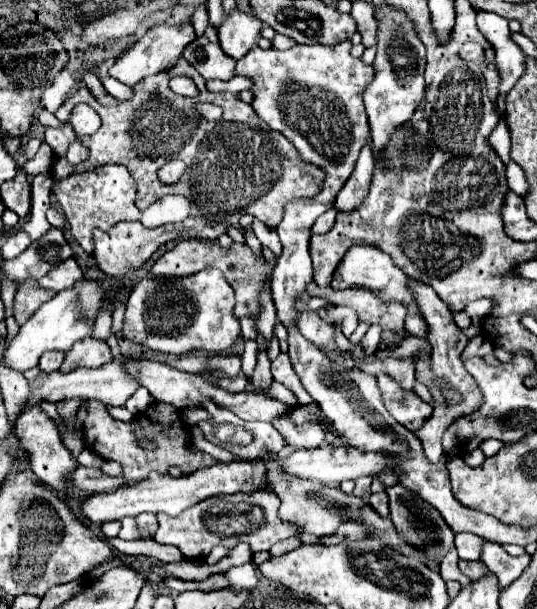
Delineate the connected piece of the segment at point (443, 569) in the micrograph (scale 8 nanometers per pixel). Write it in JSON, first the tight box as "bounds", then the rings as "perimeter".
{"bounds":[439,547,471,588],"perimeter":[[[453,547],[441,562],[439,572],[445,582],[455,580],[461,584],[462,588],[464,588],[471,583],[471,580],[466,575],[461,574],[461,571],[458,568],[458,561],[459,556],[457,550]]]}

